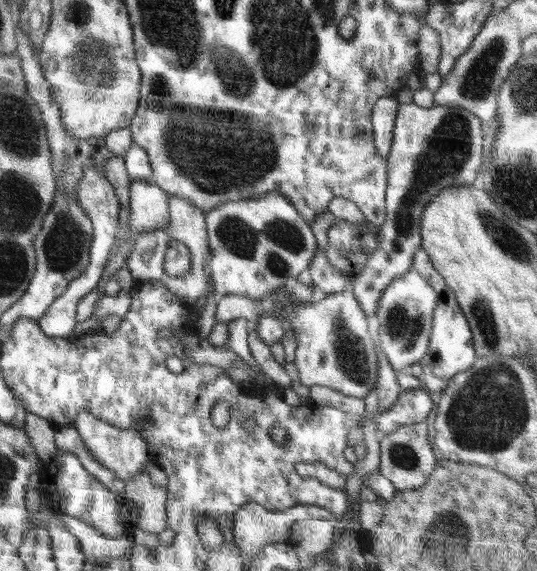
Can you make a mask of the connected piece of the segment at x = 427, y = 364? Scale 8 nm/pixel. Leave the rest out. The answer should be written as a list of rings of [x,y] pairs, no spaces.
[[[422,247],[413,254],[411,268],[417,271],[427,283],[431,284],[438,297],[432,317],[430,346],[420,361],[423,369],[423,374],[421,375],[423,388],[437,398],[437,395],[440,395],[447,387],[454,375],[469,369],[476,360],[472,331],[465,314],[459,307],[454,291],[445,283],[443,276],[433,267],[428,253]]]

